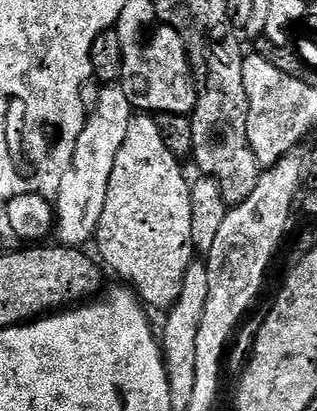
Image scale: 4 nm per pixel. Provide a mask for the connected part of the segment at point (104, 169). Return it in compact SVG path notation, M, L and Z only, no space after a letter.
M119 83L103 85L98 94L98 106L87 113L82 134L74 146L74 158L70 170L62 174L62 182L54 189L54 236L64 246L84 246L96 235L96 227L106 207L106 194L110 190L110 174L114 174L114 162L118 159L118 150L126 142L126 130L134 109L126 90Z

